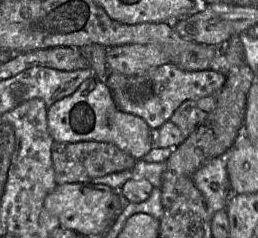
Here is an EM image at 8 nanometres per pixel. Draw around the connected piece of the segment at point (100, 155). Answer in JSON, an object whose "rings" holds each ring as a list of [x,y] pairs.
{"rings":[[[99,141],[56,142],[51,147],[55,181],[57,185],[76,182],[90,182],[95,177],[102,177],[131,169],[136,159],[122,151],[116,145]]]}

